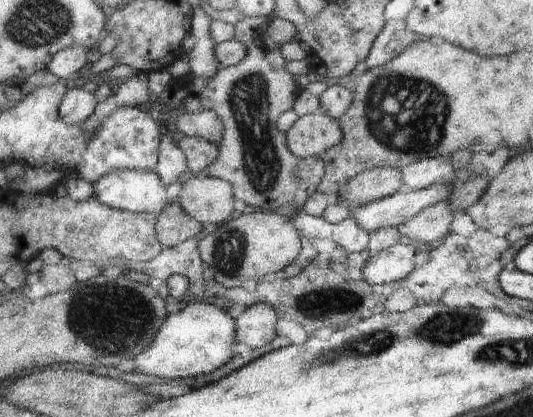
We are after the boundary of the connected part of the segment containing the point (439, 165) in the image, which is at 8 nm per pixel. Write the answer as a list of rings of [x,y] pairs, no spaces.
[[[439,156],[421,160],[402,167],[402,176],[407,189],[421,190],[447,180],[453,173],[450,157]]]

